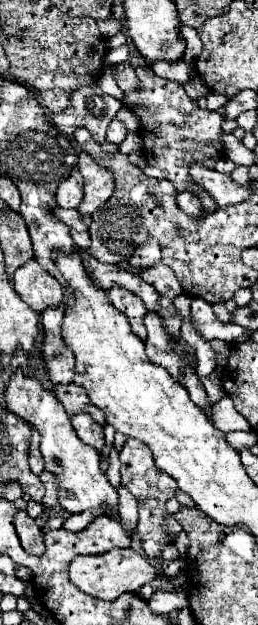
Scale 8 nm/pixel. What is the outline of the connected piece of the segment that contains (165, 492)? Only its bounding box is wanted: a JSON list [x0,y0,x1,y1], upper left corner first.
[120,438,182,558]

